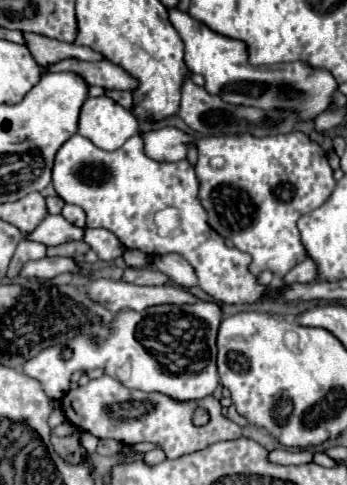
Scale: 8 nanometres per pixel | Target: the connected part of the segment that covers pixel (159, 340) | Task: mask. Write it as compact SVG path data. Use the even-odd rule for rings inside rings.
M194 302L194 304L160 304L154 308L146 308L144 312L120 310L116 312L110 332L104 340L96 340L96 336L74 336L66 342L66 346L50 346L42 350L38 356L24 364L24 374L38 380L42 390L50 398L62 398L68 392L70 376L78 370L90 372L94 368L102 368L108 376L120 380L126 388L142 390L142 392L162 392L174 400L196 400L210 396L220 378L216 370L216 336L218 324L222 322L222 308L218 302Z

